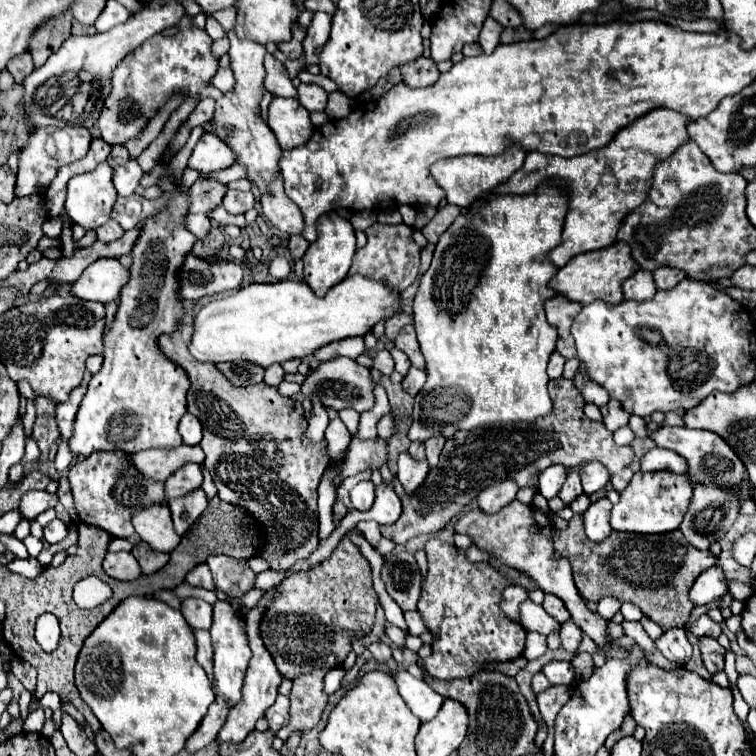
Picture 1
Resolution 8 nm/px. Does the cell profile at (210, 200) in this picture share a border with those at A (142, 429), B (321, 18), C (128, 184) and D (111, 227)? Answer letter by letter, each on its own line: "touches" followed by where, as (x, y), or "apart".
A: touches (187, 202)
B: apart
C: apart
D: apart

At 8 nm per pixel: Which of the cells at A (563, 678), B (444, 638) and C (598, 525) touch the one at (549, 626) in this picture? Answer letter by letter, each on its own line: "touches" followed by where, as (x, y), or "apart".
A: apart
B: touches (522, 626)
C: apart

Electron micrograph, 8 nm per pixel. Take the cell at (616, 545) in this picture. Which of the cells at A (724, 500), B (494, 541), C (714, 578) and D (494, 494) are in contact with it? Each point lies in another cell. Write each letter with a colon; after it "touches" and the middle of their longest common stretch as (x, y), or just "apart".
A: touches (691, 543)
B: touches (572, 577)
C: touches (693, 584)
D: apart

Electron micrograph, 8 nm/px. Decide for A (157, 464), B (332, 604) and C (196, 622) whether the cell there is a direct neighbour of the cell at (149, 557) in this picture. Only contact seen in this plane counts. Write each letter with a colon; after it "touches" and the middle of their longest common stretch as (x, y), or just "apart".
A: apart
B: apart
C: apart

